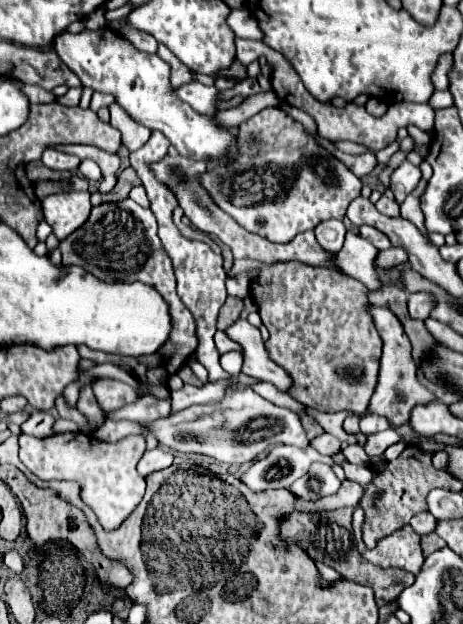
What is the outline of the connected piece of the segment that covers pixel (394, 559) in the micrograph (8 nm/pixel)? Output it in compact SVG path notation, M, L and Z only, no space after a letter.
M356 507L356 523L352 526L352 530L358 541L360 555L370 563L376 563L378 567L398 567L416 575L424 563L420 549L420 535L410 525L404 525L390 537L384 537L374 549L368 549L362 541L362 529L360 529L360 523L364 523L364 519L366 519L364 511L360 519L360 509Z

